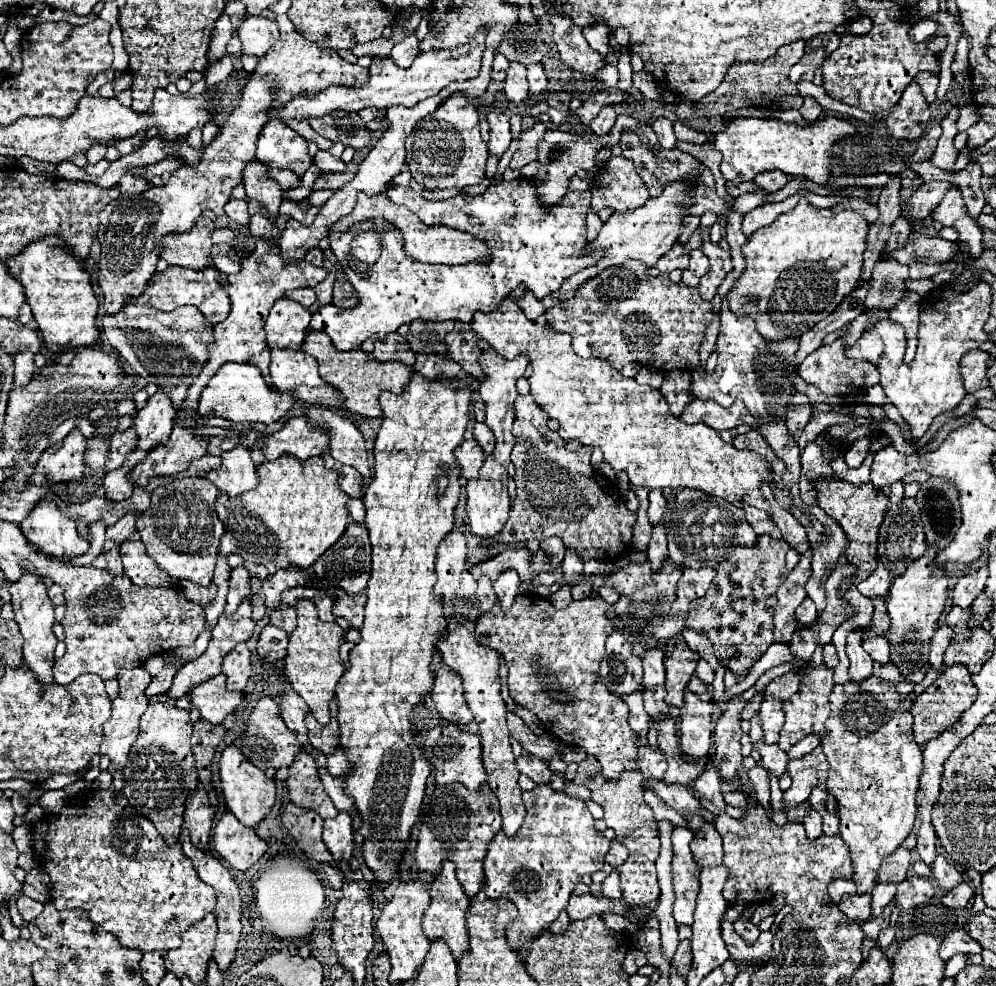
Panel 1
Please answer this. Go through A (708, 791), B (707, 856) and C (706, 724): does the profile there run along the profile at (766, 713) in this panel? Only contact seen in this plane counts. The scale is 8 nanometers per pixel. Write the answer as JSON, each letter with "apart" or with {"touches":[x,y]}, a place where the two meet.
{"A":"apart","B":"apart","C":"apart"}

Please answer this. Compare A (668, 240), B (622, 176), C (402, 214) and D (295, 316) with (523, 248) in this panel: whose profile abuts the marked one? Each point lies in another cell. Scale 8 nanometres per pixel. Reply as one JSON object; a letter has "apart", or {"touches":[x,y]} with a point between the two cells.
{"A":{"touches":[570,276]},"B":{"touches":[590,200]},"C":{"touches":[439,225]},"D":{"touches":[309,322]}}

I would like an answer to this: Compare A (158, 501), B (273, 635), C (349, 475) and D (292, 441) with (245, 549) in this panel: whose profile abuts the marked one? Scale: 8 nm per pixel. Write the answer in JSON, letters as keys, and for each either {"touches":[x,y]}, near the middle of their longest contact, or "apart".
{"A":{"touches":[223,527]},"B":"apart","C":{"touches":[339,476]},"D":{"touches":[294,457]}}

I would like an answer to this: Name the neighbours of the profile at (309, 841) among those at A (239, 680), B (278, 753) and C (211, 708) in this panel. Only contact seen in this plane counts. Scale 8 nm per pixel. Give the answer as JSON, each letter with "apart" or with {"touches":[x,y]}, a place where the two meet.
{"A":"apart","B":"apart","C":"apart"}

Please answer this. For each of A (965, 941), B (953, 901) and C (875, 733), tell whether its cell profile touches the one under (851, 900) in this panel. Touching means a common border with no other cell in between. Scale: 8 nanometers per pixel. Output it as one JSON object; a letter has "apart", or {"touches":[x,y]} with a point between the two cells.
{"A":"apart","B":"apart","C":{"touches":[863,893]}}

